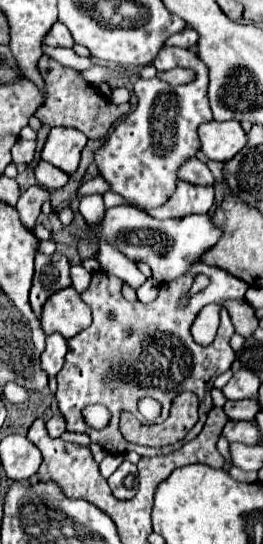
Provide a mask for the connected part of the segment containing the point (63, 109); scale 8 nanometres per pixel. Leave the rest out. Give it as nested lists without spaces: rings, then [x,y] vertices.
[[[41,56],[39,60],[39,70],[43,74],[43,80],[47,84],[47,92],[49,98],[47,102],[35,112],[35,116],[49,126],[69,126],[69,128],[77,128],[81,130],[87,138],[103,138],[107,134],[107,130],[113,126],[113,122],[123,116],[129,110],[129,104],[121,104],[115,106],[113,102],[109,102],[105,96],[97,94],[91,84],[87,84],[85,80],[79,78],[79,74],[73,68],[65,68],[59,62]]]

